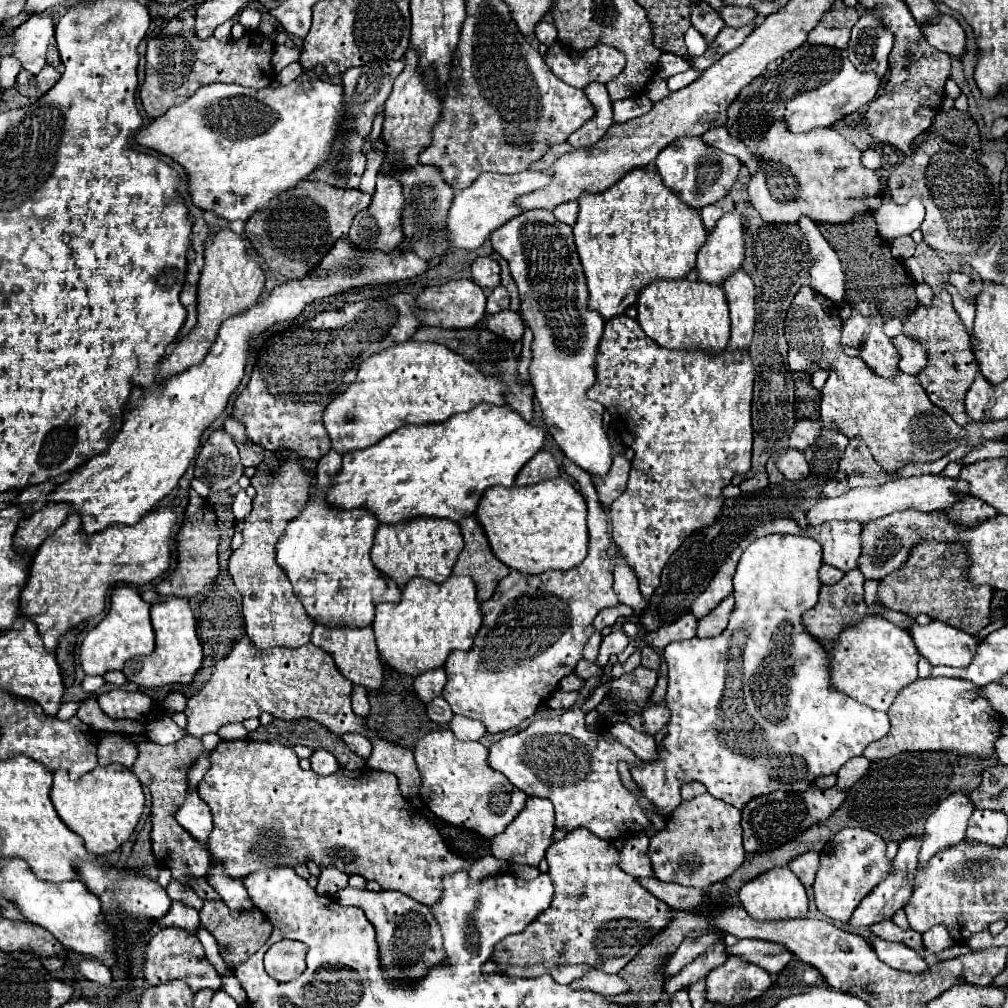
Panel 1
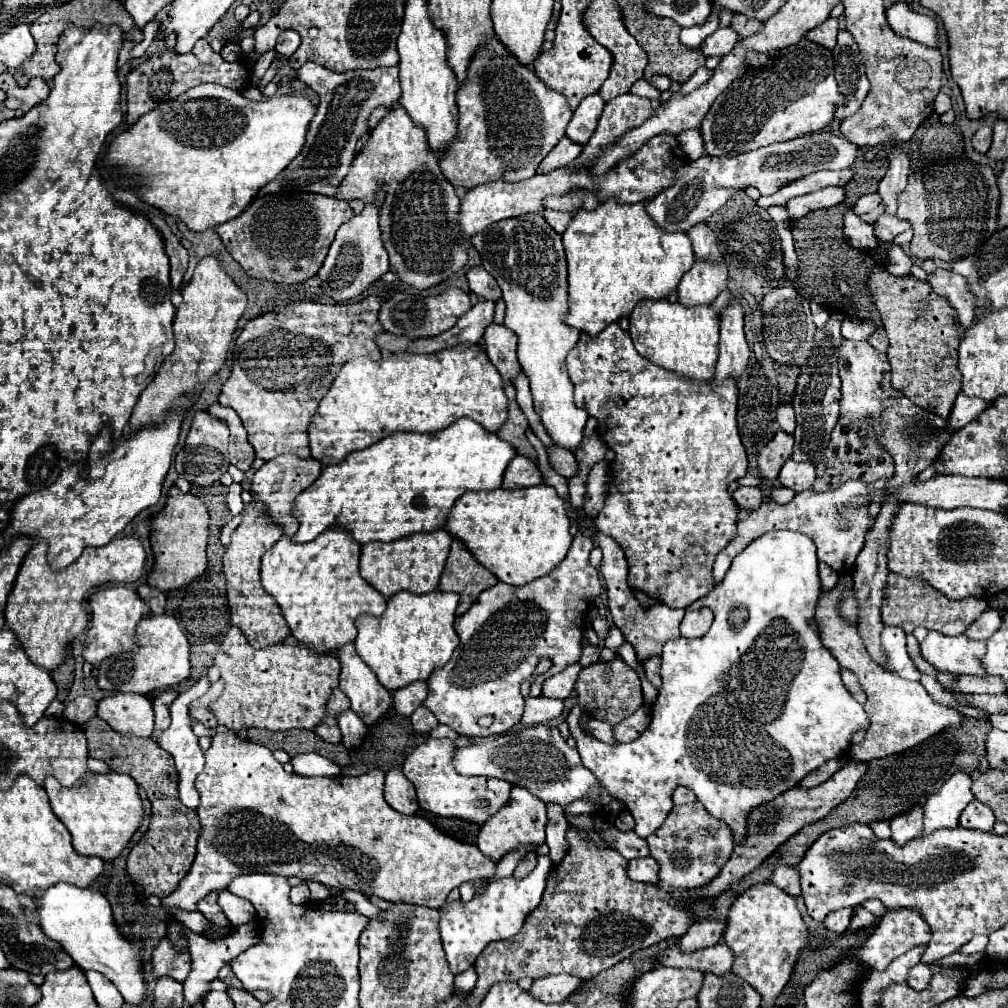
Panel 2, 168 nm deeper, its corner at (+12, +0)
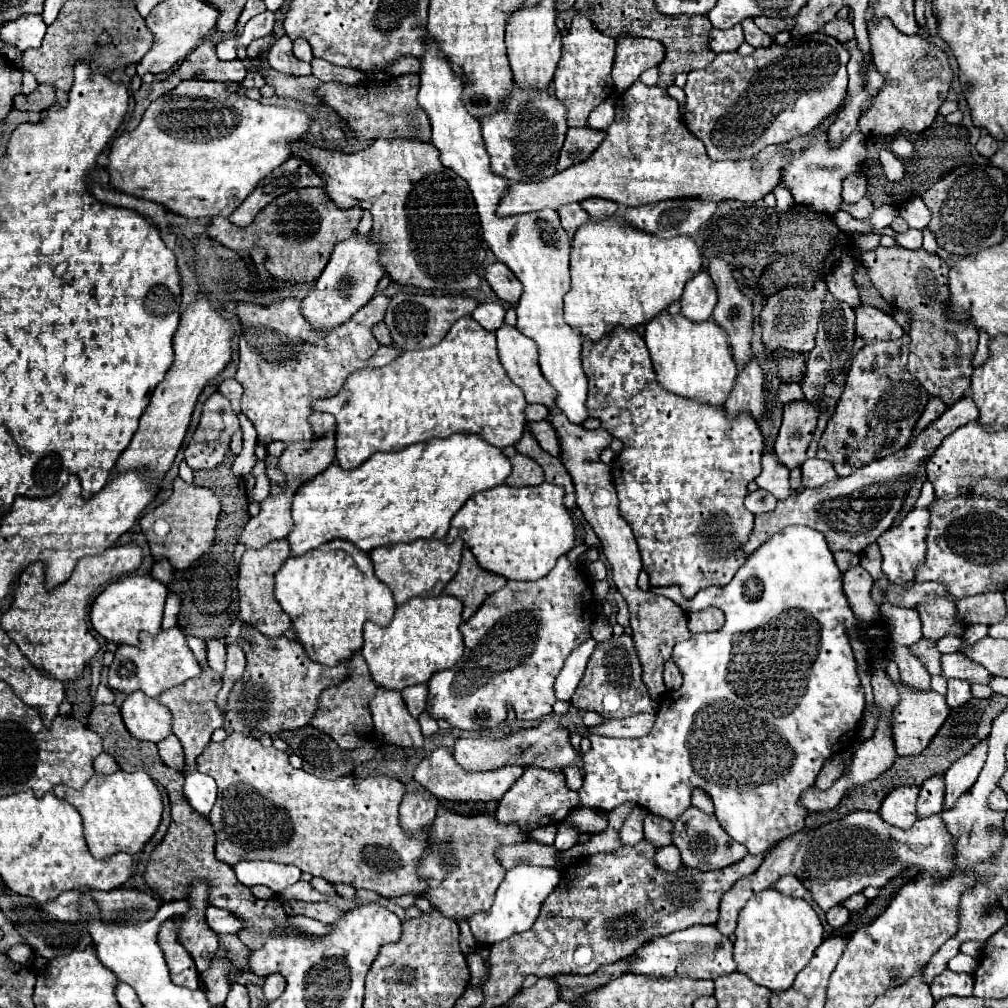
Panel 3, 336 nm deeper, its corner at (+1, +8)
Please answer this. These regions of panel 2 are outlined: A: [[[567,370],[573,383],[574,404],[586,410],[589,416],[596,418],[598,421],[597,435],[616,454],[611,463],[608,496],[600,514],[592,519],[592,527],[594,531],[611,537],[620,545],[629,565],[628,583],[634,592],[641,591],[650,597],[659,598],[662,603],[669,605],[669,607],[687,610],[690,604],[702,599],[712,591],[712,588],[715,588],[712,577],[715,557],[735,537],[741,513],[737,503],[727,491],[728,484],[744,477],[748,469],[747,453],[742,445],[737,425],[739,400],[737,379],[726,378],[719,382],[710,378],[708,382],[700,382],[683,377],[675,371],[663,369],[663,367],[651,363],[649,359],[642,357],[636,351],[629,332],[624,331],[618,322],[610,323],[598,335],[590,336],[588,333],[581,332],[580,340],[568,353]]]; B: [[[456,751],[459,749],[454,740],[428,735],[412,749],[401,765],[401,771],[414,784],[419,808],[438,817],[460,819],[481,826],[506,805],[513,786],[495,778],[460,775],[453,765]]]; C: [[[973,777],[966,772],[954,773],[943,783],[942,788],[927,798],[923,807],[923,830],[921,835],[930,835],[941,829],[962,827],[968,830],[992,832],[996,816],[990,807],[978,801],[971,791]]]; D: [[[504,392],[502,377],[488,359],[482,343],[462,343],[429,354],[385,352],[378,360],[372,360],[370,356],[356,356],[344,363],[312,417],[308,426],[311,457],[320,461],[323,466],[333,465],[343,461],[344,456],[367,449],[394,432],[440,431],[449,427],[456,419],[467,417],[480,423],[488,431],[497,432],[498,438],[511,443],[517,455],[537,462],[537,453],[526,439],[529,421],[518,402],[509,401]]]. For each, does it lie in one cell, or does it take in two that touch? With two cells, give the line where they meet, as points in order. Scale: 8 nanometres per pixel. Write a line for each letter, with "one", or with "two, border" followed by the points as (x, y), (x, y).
A: one
B: one
C: two, border (974, 797), (961, 811), (958, 817), (959, 825)
D: two, border (509, 401), (506, 405), (505, 420), (497, 431)

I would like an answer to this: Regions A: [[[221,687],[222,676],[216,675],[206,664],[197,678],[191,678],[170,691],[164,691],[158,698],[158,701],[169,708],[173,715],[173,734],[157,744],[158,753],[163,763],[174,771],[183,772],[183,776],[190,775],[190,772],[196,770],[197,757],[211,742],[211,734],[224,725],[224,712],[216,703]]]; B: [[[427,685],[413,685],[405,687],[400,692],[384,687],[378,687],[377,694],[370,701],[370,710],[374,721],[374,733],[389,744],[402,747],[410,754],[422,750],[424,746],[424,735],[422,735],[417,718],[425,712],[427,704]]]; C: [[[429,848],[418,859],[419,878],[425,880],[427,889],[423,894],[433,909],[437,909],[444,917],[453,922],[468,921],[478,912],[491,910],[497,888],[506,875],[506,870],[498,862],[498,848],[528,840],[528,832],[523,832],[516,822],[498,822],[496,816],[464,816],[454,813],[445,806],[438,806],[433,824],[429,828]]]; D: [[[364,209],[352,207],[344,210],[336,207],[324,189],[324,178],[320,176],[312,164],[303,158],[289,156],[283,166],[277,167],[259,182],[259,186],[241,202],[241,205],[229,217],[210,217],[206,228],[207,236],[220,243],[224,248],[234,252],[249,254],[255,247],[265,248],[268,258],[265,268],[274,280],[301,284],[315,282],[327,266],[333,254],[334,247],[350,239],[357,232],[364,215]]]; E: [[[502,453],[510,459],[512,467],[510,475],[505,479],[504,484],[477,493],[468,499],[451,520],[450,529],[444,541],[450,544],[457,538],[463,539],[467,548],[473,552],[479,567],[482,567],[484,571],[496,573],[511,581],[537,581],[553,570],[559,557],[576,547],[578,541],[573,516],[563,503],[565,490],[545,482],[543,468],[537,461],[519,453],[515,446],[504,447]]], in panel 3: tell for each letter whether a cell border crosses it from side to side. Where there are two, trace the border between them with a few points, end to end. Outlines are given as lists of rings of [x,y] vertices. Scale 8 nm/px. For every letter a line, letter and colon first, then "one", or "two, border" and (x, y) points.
A: two, border (174, 733), (182, 747), (183, 771)
B: two, border (400, 692), (404, 706), (416, 719)
C: one
D: two, border (323, 187), (297, 187), (280, 194), (270, 201), (245, 227), (237, 226), (225, 218)
E: two, border (544, 482), (534, 485), (504, 484)

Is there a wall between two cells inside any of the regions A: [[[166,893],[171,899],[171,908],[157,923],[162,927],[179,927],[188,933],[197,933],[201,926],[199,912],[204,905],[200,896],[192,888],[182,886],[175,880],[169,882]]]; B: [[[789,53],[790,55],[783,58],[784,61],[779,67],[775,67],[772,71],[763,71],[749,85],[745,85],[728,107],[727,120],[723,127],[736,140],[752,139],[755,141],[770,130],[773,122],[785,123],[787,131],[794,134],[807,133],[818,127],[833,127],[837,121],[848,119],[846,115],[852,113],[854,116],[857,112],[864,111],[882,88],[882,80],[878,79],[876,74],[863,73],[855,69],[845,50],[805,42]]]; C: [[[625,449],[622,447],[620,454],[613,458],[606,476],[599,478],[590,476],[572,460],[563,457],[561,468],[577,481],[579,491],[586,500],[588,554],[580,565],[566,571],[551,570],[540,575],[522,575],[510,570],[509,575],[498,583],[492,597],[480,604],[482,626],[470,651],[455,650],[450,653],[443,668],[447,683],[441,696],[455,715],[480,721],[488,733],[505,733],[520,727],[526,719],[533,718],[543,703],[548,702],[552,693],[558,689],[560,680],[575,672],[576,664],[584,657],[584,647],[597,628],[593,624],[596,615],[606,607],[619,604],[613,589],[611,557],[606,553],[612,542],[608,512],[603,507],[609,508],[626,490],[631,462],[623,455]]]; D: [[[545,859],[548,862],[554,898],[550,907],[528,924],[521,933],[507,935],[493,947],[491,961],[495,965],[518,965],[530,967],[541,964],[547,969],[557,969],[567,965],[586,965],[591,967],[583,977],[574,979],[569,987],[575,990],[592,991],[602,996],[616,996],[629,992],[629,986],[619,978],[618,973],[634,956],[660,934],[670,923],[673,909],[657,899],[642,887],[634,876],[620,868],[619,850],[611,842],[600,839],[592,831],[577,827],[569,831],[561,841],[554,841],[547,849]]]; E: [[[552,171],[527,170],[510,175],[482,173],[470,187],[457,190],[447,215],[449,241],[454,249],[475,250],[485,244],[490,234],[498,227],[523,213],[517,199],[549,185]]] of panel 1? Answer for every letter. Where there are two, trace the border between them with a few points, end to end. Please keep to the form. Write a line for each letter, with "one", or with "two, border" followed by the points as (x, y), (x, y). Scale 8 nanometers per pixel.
A: two, border (171, 902), (178, 901), (199, 911)
B: one
C: two, border (592, 476), (591, 482), (599, 502), (603, 506)
D: two, border (591, 968), (604, 971), (617, 974)
E: one

